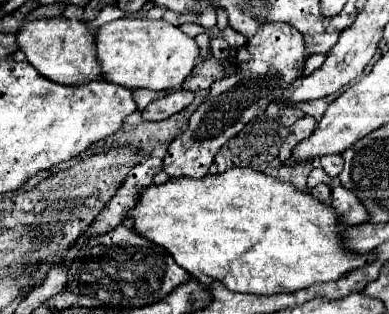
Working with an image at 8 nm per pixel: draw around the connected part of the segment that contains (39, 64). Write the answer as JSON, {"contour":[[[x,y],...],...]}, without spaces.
{"contour":[[[39,18],[25,22],[17,30],[17,46],[25,52],[29,64],[41,72],[45,78],[59,84],[83,84],[87,80],[101,78],[101,68],[95,60],[93,32],[79,20],[59,18]]]}

